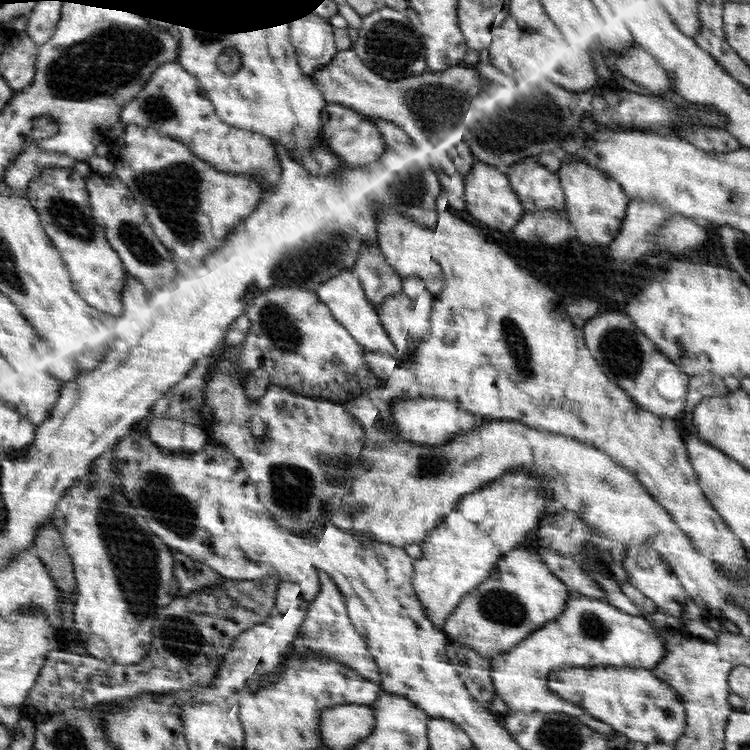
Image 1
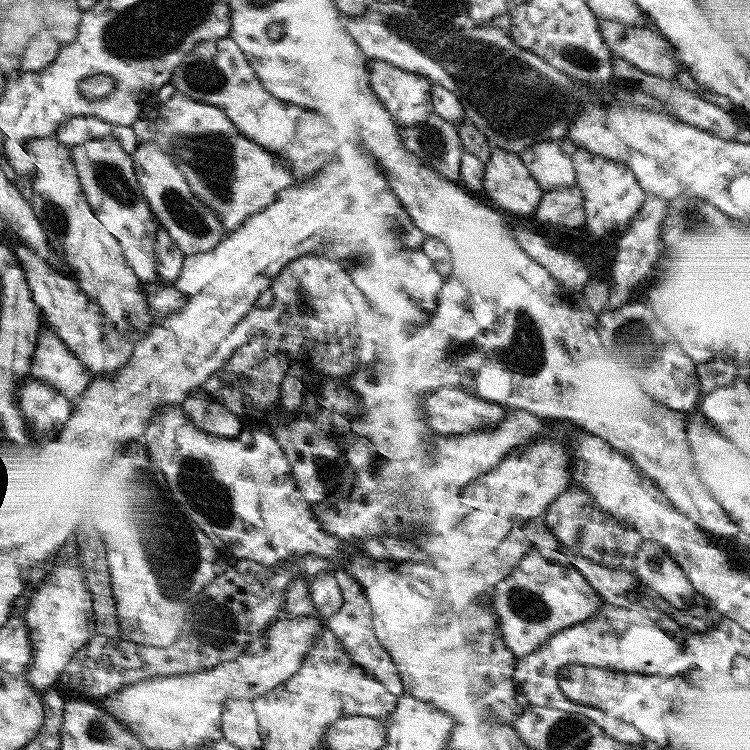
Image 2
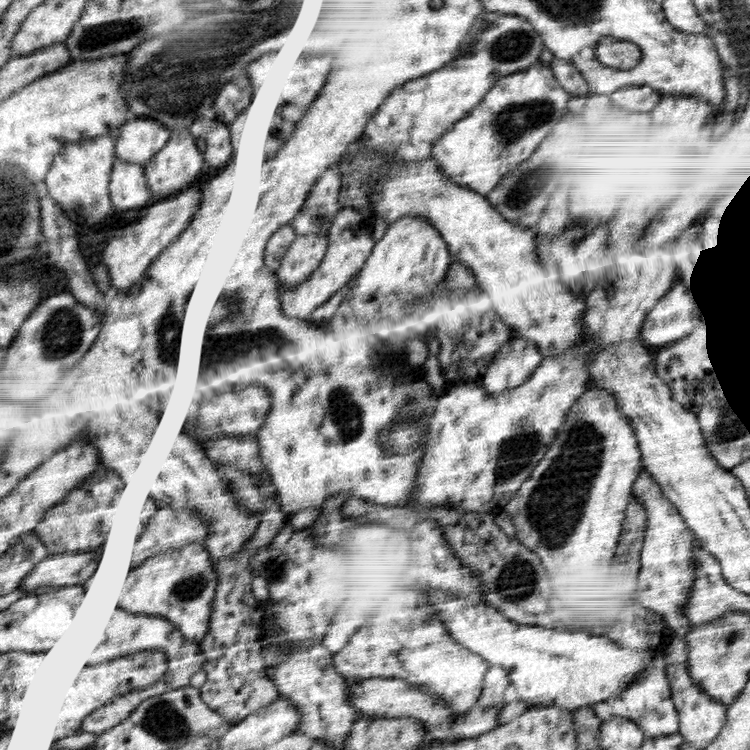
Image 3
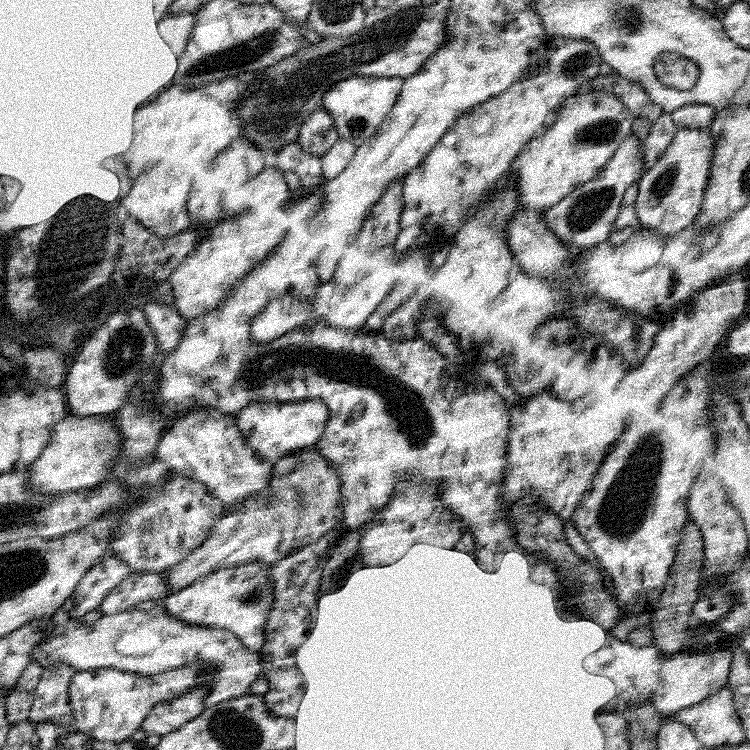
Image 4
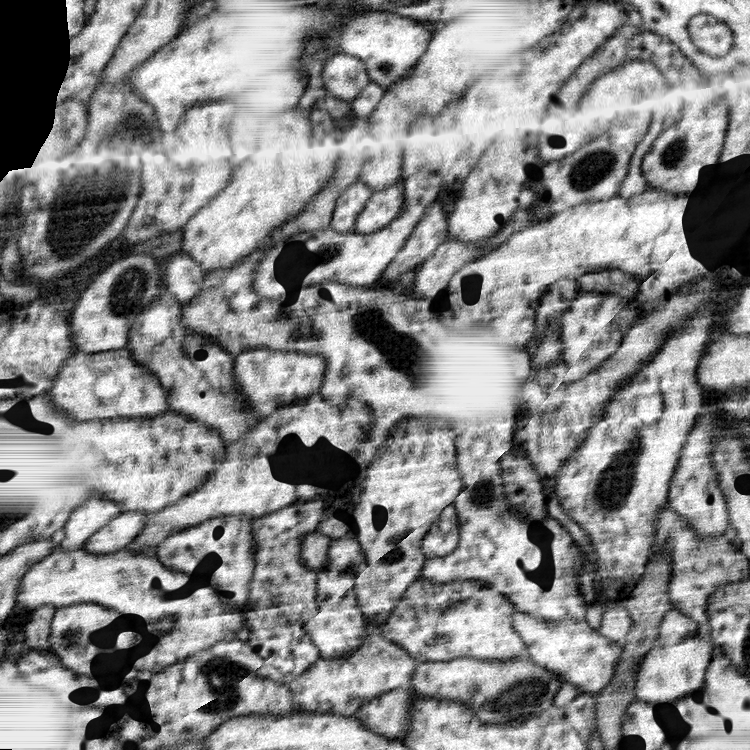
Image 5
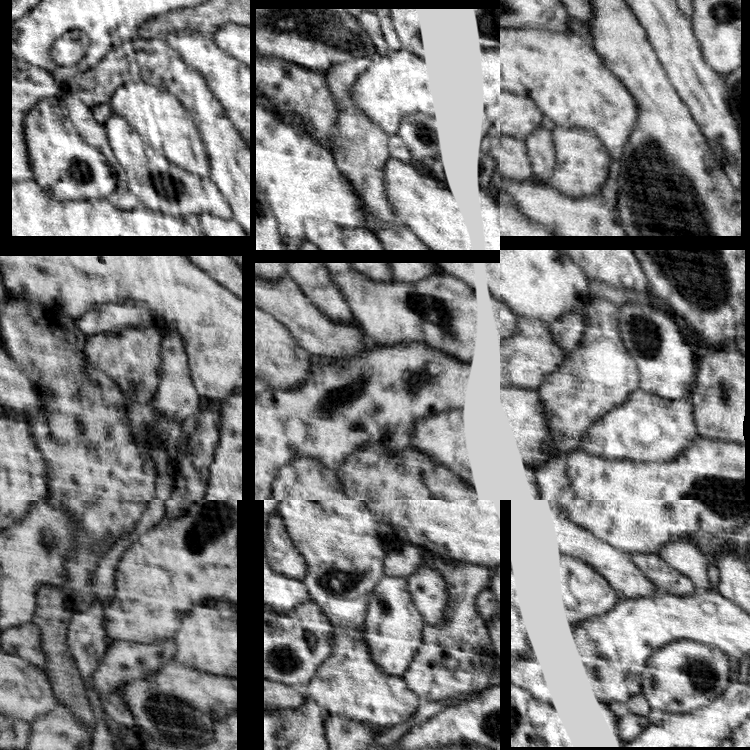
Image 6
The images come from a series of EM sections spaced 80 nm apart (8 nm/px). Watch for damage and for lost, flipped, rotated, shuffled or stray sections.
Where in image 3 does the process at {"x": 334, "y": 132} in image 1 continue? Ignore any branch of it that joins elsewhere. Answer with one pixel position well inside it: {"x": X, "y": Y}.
{"x": 292, "y": 84}

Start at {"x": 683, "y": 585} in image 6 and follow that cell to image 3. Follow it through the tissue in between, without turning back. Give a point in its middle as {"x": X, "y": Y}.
{"x": 68, "y": 570}

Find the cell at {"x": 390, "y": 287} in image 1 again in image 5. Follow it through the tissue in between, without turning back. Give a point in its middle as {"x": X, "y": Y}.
{"x": 380, "y": 169}

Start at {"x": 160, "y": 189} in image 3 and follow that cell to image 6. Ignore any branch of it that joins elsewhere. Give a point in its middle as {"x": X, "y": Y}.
{"x": 507, "y": 155}

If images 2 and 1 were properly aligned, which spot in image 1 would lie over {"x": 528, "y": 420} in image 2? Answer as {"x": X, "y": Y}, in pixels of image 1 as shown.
{"x": 520, "y": 433}

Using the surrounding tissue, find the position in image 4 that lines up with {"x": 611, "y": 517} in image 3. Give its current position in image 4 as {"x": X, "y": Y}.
{"x": 673, "y": 526}

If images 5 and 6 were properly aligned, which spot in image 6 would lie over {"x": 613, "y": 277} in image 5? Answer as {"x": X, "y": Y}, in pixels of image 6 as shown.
{"x": 119, "y": 312}

